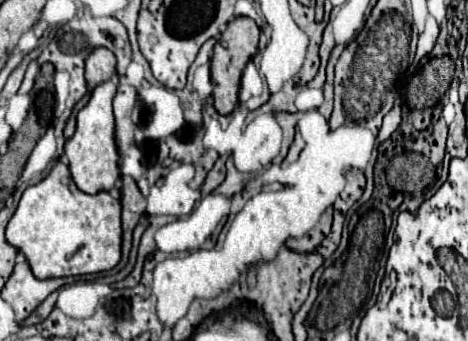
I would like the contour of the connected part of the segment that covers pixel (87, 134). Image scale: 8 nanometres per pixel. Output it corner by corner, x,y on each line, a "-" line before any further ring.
106,80
106,84
98,84
92,90
88,104
78,112
76,118
76,132
64,144
64,156
68,168
72,172
74,184
86,194
98,194
102,190
112,190
116,180
120,178
118,168
118,148
114,142
114,114
112,114
112,100
118,88
118,80

